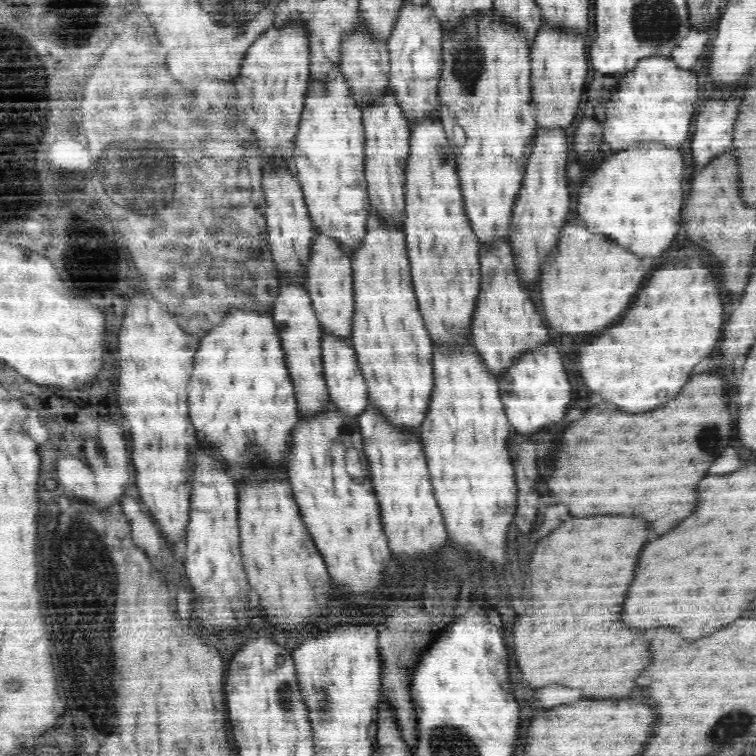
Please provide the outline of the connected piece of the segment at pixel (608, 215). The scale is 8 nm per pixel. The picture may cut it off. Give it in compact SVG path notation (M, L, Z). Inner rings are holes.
M662 144L634 146L630 150L620 152L616 158L614 156L606 158L594 170L594 174L584 180L578 196L578 214L592 234L604 234L638 256L658 256L674 242L676 232L680 232L680 210L684 204L682 180L684 180L684 156L678 150L666 148Z

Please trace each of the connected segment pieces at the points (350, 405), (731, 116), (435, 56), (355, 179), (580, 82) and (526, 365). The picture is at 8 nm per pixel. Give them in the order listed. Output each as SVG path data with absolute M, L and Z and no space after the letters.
M323 333L321 336L321 353L323 360L324 378L329 390L329 400L338 412L346 419L358 421L361 414L368 408L368 387L363 377L360 365L355 356L354 347L348 342L339 340L336 336Z
M732 96L728 100L710 100L698 114L694 138L692 138L692 158L694 166L703 166L715 158L720 151L733 146L732 126L738 118L738 100Z
M429 4L424 7L416 5L402 6L400 18L394 26L392 36L388 38L387 47L389 48L390 83L389 90L394 92L394 98L398 101L410 126L416 126L426 120L440 120L439 110L441 109L441 99L438 98L437 86L441 81L443 60L441 40L443 37L442 25L435 20L434 12L431 12Z
M342 74L326 86L311 82L312 79L298 125L292 165L302 187L311 224L319 236L333 239L351 258L366 234L371 208L365 177L363 111L355 104Z
M543 22L532 44L530 82L535 121L540 130L550 132L556 128L561 130L570 126L586 88L586 74L588 74L588 60L584 41L567 32L566 34L553 32Z
M554 344L530 350L522 358L518 358L512 368L508 368L508 374L498 377L505 415L518 433L528 436L564 418L566 406L572 396L572 388L566 378L562 356Z

